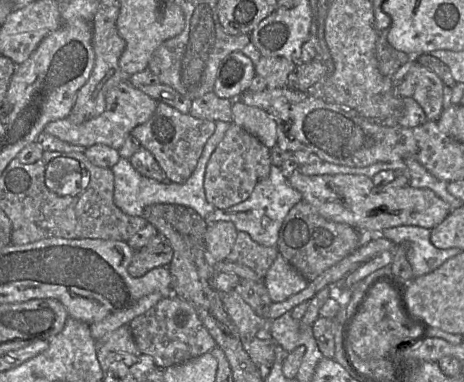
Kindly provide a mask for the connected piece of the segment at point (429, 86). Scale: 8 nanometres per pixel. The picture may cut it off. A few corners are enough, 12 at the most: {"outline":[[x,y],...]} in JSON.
{"outline":[[416,62],[405,79],[428,120],[443,112],[444,82]]}

